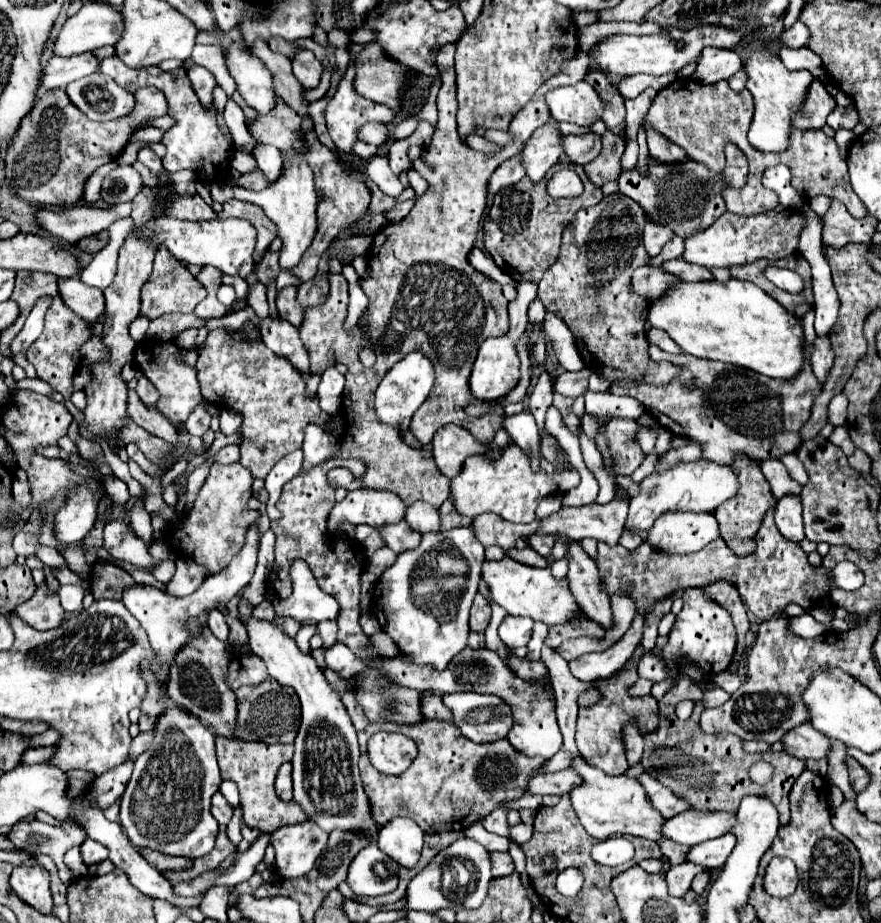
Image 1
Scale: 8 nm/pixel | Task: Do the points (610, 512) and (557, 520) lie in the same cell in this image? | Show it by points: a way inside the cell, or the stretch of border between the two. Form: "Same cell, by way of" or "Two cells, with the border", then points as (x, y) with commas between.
Same cell, by way of (584, 515)

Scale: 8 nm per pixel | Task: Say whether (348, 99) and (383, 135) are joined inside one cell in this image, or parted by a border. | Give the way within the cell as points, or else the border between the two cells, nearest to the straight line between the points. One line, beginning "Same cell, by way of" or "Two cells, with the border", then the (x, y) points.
Two cells, with the border (358, 140), (357, 131), (359, 130), (359, 127), (362, 124), (365, 124), (369, 121), (378, 121), (386, 124)

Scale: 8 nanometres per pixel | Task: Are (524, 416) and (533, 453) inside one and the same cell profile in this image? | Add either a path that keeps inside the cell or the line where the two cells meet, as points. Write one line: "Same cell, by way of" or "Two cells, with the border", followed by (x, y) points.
Same cell, by way of (530, 435)

